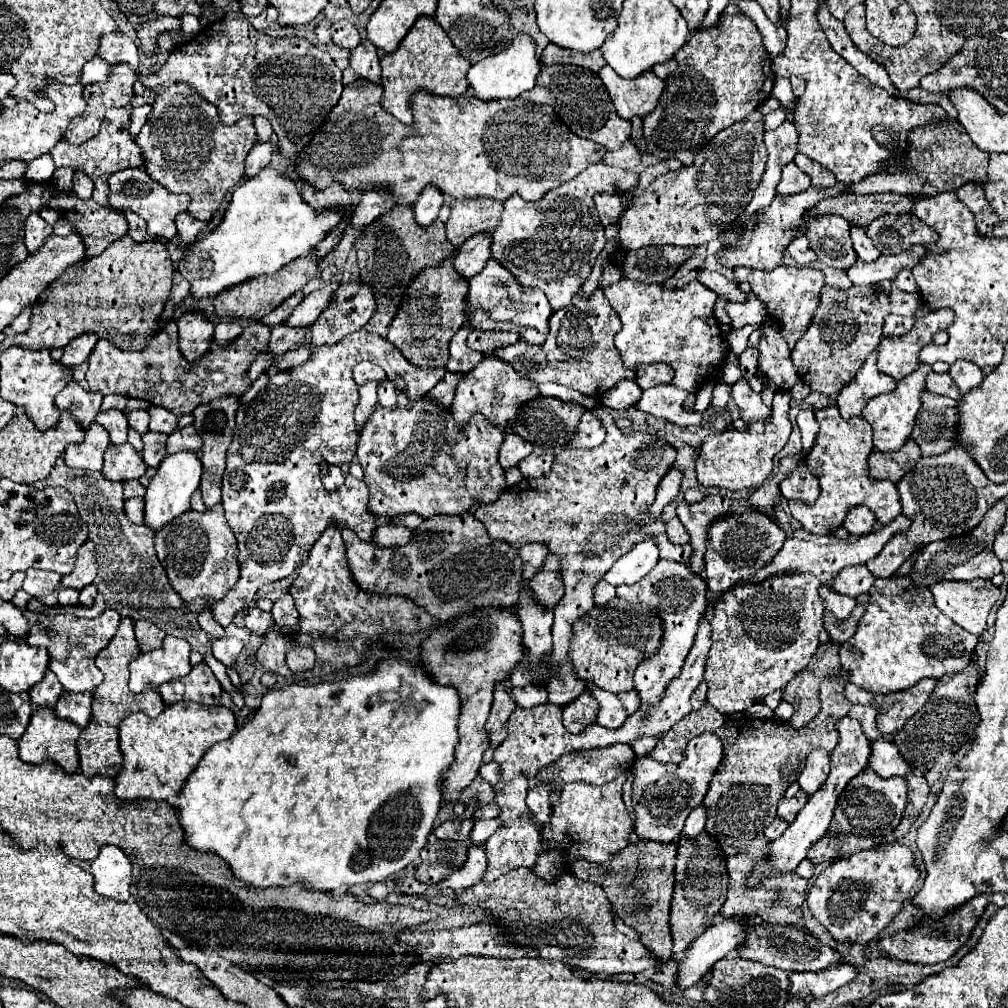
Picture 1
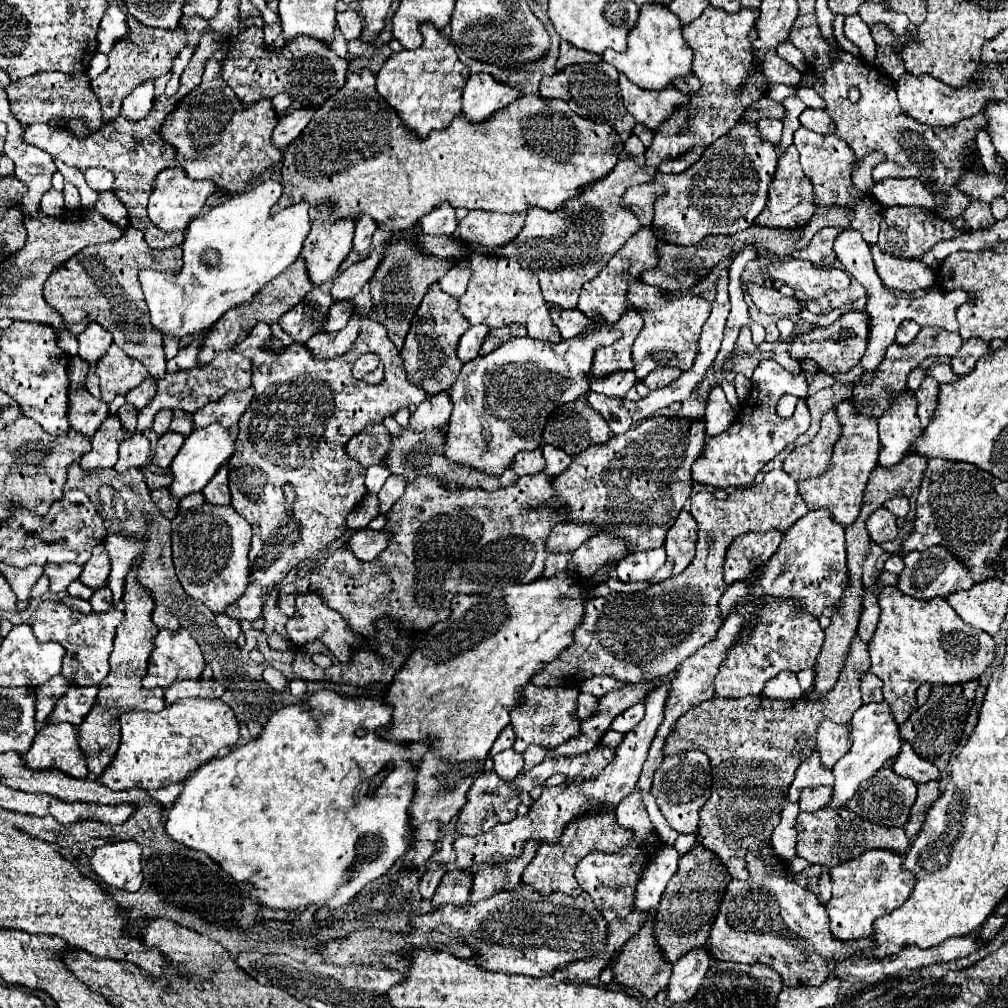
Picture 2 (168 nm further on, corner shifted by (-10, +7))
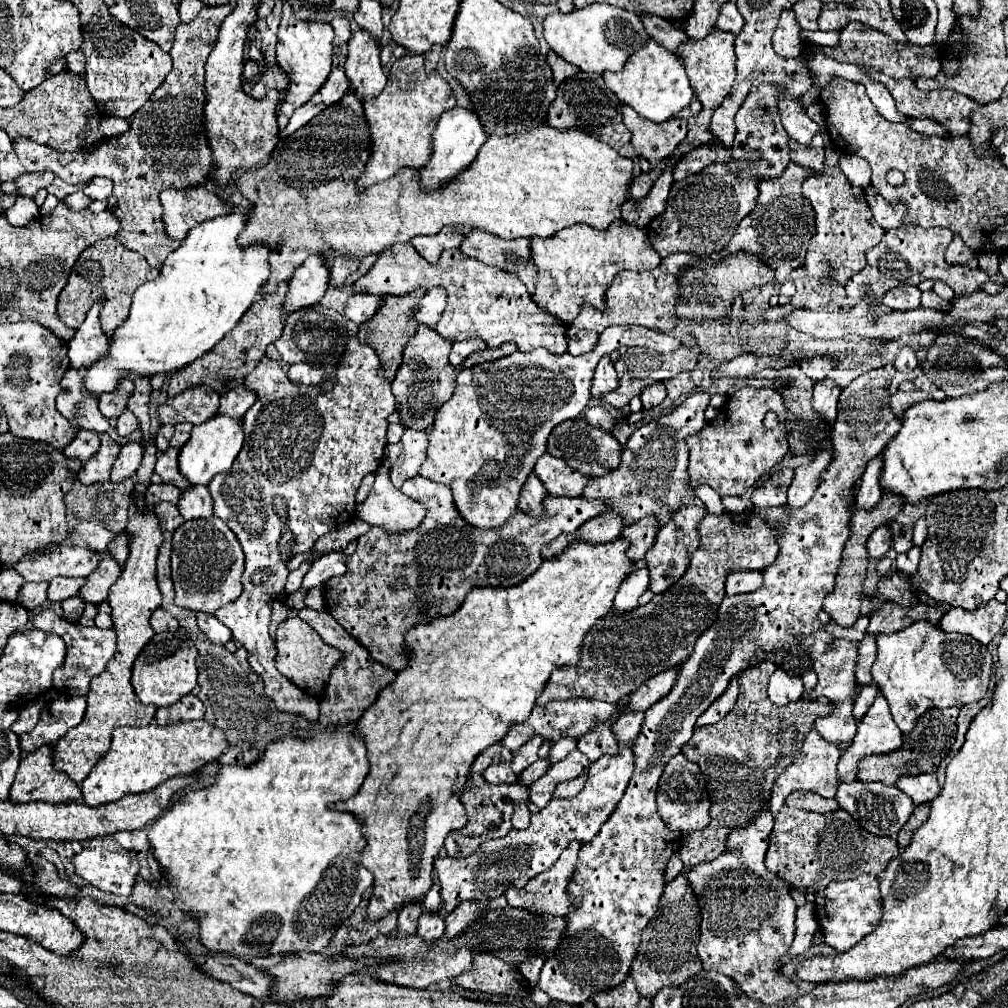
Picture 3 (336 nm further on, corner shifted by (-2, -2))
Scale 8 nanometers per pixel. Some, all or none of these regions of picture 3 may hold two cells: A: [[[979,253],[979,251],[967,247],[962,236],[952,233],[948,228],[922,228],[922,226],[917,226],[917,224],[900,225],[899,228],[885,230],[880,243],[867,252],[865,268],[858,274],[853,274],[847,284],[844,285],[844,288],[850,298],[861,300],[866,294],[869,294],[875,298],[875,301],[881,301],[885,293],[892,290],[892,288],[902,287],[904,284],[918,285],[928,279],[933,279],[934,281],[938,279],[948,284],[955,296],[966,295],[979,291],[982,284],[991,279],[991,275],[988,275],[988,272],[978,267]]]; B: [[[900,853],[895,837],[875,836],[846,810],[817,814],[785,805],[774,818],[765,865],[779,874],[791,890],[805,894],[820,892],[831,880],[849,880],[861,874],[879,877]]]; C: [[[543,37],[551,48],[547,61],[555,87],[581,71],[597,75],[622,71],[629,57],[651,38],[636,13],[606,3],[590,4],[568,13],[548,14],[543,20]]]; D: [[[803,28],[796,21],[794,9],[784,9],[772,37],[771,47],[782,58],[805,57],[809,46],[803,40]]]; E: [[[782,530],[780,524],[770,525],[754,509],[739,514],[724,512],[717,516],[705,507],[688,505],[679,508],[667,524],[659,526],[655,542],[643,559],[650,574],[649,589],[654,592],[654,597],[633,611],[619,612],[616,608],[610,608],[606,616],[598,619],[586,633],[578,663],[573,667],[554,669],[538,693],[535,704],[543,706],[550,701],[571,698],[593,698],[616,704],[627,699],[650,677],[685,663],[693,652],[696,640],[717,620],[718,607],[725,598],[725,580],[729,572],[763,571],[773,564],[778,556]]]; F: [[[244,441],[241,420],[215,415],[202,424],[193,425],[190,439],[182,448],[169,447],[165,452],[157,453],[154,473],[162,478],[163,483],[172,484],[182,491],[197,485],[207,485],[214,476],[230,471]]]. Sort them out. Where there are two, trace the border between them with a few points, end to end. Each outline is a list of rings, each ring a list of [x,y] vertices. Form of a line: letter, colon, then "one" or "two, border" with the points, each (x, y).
A: two, border (954, 233), (945, 249), (945, 260), (950, 264), (977, 267)
B: one
C: two, border (551, 49), (566, 60), (581, 70)
D: one
E: two, border (706, 510), (696, 527), (700, 542), (693, 551), (685, 572), (663, 591), (654, 594)
F: two, border (179, 448), (177, 468), (191, 486)

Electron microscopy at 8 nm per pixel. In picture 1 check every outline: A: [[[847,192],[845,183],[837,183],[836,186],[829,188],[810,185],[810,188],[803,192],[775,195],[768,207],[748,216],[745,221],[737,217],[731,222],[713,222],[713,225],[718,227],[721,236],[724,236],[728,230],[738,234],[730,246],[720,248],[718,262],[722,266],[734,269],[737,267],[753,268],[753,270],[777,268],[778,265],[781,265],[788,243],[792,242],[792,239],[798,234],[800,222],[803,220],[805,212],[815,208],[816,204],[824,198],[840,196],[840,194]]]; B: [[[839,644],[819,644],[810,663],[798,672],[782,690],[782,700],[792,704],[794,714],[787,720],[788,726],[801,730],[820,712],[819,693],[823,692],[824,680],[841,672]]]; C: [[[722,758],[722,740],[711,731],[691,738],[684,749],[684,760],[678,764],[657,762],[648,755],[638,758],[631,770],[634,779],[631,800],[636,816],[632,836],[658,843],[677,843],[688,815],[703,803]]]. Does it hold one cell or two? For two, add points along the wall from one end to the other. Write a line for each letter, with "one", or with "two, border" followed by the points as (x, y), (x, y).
A: one
B: one
C: one

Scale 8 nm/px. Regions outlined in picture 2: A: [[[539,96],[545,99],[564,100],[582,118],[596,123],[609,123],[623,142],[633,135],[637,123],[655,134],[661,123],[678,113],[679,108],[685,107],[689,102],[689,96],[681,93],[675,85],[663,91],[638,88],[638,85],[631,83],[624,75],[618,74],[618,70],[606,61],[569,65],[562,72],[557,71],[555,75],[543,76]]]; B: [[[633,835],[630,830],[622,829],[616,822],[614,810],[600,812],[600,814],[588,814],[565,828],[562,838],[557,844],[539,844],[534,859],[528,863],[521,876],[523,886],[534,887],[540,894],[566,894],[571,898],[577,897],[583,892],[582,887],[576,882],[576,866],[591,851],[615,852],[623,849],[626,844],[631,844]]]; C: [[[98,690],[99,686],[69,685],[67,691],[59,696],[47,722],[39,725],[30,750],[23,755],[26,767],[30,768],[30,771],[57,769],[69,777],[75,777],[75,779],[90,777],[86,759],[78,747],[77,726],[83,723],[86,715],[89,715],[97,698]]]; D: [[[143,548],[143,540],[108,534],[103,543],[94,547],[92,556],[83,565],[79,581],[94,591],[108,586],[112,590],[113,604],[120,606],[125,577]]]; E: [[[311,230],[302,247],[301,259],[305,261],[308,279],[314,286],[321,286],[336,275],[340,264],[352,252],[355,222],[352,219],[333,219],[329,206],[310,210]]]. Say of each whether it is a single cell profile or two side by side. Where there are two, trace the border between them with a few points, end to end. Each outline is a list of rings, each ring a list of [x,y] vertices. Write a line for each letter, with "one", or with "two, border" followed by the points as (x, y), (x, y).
A: two, border (619, 74), (618, 83), (622, 102), (637, 122)
B: one
C: two, border (47, 723), (66, 721), (76, 726)
D: two, border (103, 543), (110, 562), (107, 585)
E: one

